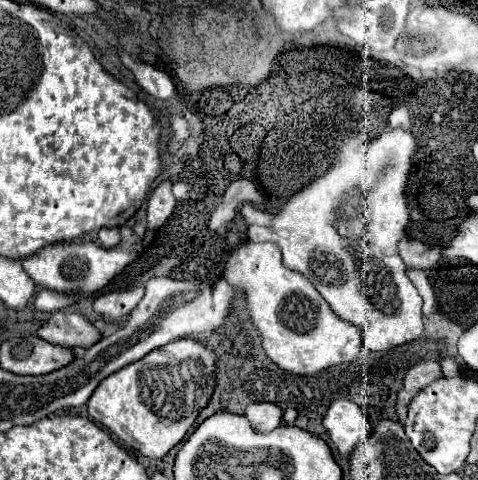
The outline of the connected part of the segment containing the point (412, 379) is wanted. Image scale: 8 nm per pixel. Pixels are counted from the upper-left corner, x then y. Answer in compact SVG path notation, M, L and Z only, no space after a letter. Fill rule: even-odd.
M423 361L421 365L413 365L409 369L396 399L396 412L401 423L406 420L409 403L417 395L417 391L421 391L421 387L425 387L427 383L433 383L433 379L441 379L441 377L443 377L443 373L441 373L439 363Z

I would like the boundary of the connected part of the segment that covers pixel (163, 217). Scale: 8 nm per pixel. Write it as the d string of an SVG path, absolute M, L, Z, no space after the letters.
M169 181L159 183L147 201L147 225L151 231L157 231L171 217L175 203L177 201L173 199L171 183Z

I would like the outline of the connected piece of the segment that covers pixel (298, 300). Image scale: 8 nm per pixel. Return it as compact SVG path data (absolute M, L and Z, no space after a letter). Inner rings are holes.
M245 241L227 259L223 277L245 295L247 315L259 331L265 355L285 371L297 375L317 373L333 365L351 363L361 351L361 331L353 323L337 319L305 275L285 269L275 243Z

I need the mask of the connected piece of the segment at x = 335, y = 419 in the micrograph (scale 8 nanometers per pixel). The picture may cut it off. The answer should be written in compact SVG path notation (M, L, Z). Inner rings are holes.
M349 399L331 401L323 425L331 441L343 455L349 455L355 449L355 443L371 433L371 425L365 413L355 401Z

